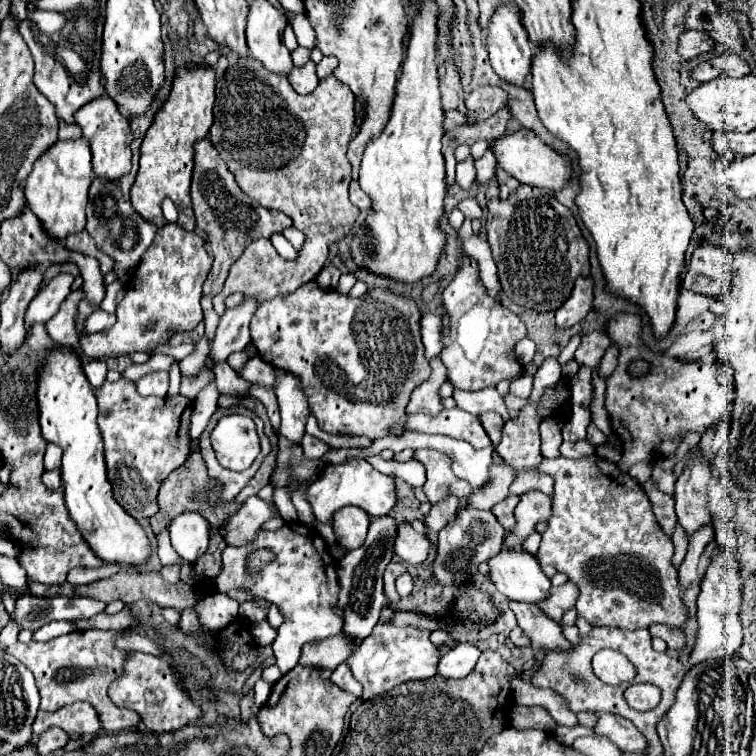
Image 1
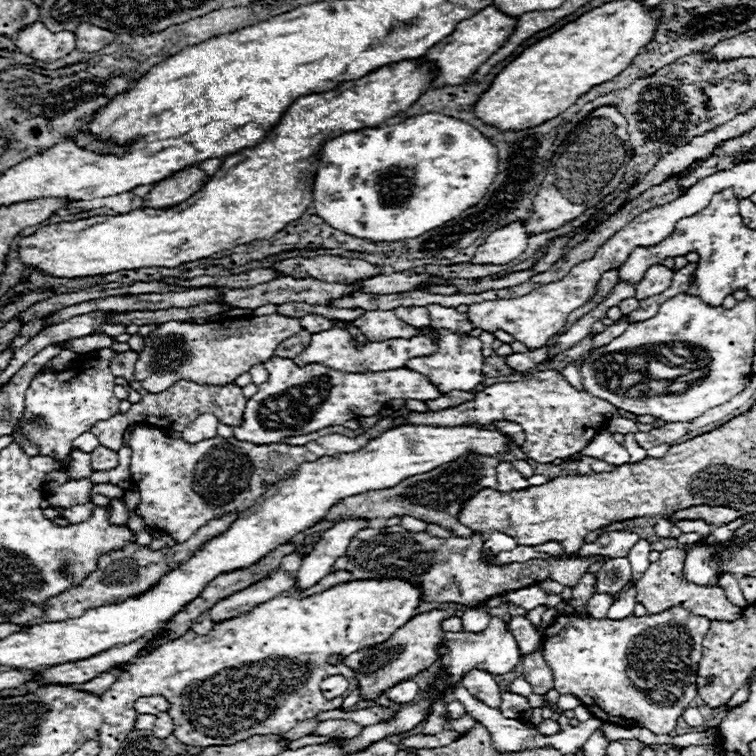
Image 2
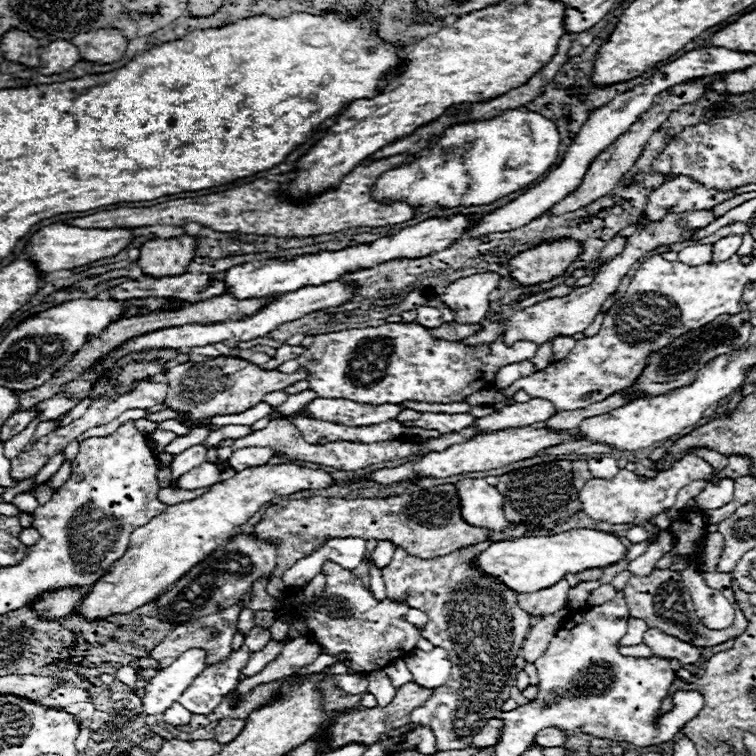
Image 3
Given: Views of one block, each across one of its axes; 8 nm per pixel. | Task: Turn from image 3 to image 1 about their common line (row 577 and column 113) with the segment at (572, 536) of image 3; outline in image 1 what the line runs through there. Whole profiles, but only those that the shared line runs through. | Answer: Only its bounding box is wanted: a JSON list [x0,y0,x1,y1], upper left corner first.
[38,348,152,568]

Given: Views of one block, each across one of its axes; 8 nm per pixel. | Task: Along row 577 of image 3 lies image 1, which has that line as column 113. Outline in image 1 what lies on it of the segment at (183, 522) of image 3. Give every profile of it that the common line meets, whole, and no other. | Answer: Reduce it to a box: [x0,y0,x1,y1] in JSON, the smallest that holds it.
[74,96,132,182]

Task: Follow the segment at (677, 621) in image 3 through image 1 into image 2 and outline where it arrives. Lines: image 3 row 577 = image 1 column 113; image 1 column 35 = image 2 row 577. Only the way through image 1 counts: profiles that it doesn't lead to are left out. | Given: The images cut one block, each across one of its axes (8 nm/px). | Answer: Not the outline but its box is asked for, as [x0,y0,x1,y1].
[636,548,742,620]

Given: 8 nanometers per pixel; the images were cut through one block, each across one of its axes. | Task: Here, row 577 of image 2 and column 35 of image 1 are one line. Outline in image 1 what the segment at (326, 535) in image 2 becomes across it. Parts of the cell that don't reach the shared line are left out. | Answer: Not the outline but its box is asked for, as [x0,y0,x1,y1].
[26,274,72,326]

